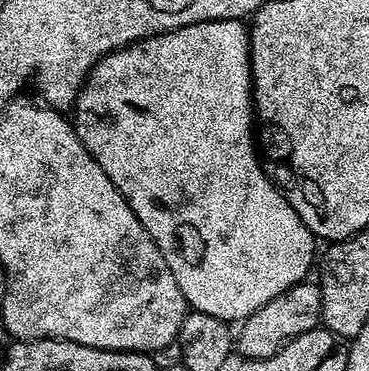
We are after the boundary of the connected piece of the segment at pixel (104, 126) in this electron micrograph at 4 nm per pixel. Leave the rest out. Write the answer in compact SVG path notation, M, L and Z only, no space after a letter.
M221 18L211 22L197 22L141 38L138 42L123 46L121 50L111 50L98 59L82 83L82 91L78 93L78 99L72 107L72 125L84 148L88 148L100 168L104 168L108 180L112 180L112 184L116 184L118 191L126 197L132 212L136 212L136 220L144 224L148 236L152 236L156 248L160 248L164 260L168 260L168 268L172 268L172 276L176 276L180 292L184 292L187 303L193 309L208 312L208 316L223 318L234 324L256 312L256 308L264 308L268 300L280 296L280 292L292 288L309 275L306 273L310 265L316 262L314 233L304 224L304 220L300 220L275 179L267 171L267 175L262 171L263 163L256 149L256 115L250 80L250 32L245 21Z

